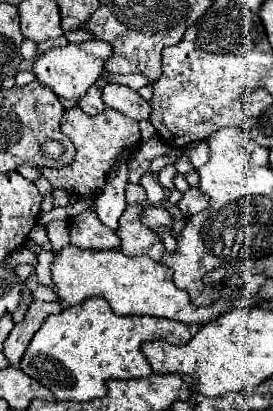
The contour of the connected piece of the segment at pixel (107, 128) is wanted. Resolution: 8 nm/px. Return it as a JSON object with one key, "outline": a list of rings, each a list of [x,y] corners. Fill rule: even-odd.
{"outline":[[[72,107],[64,111],[62,123],[60,123],[62,133],[66,133],[74,145],[76,145],[76,157],[68,167],[62,169],[40,169],[40,173],[56,187],[64,189],[72,195],[94,195],[106,185],[106,175],[108,171],[122,159],[124,151],[132,151],[140,145],[140,129],[138,121],[124,117],[122,113],[106,107],[100,115],[88,117],[80,107]]]}

